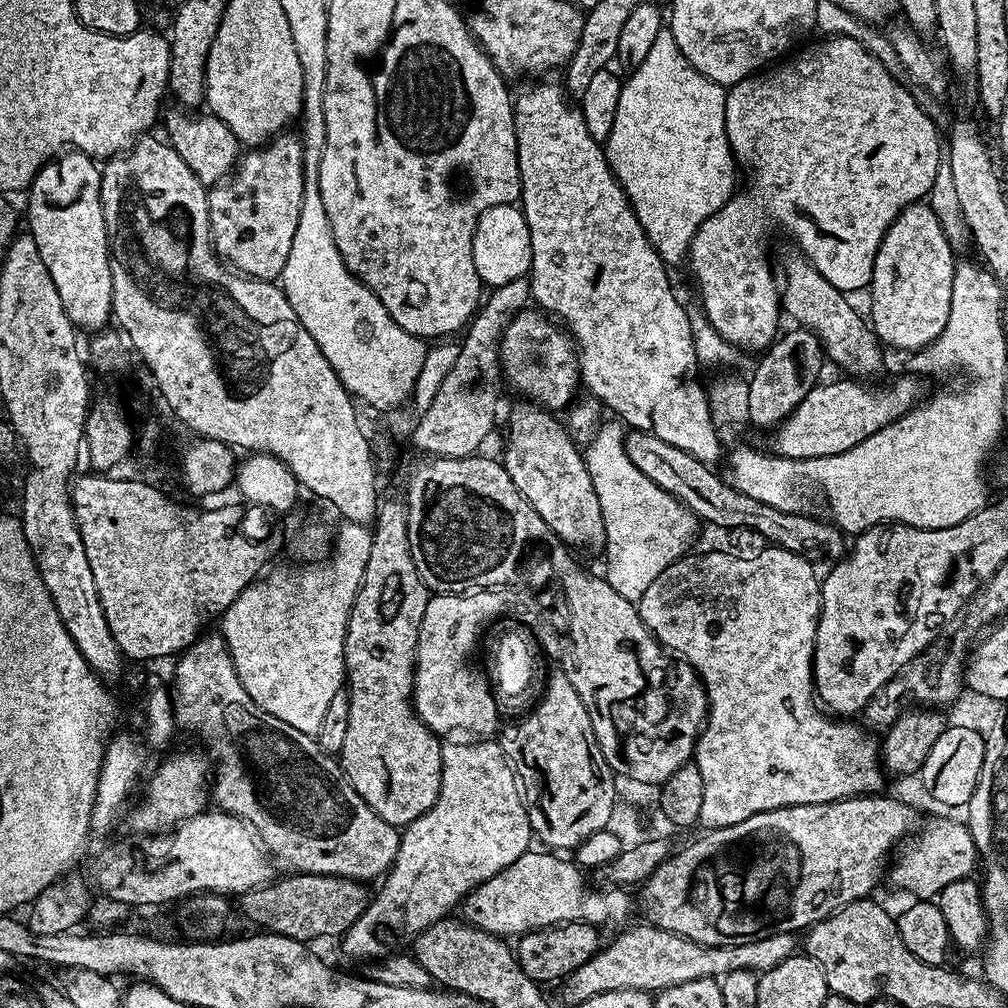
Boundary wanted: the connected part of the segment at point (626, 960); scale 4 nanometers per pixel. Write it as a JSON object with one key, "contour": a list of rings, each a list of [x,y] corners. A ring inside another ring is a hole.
{"contour":[[[655,926],[628,928],[613,944],[605,943],[596,955],[578,966],[563,981],[564,1000],[578,1006],[598,994],[614,990],[638,990],[655,994],[661,988],[678,986],[698,978],[722,978],[734,970],[750,970],[757,974],[778,966],[797,951],[798,940],[791,932],[779,932],[766,938],[734,946],[702,946],[673,932]]]}

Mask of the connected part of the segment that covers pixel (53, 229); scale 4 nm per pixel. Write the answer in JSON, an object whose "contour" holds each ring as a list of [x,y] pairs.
{"contour":[[[65,151],[41,168],[28,195],[28,228],[58,286],[58,298],[77,329],[100,330],[113,319],[114,282],[110,274],[108,235],[100,201],[101,169],[84,152]]]}

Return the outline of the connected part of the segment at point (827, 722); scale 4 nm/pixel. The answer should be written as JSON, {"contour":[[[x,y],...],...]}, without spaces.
{"contour":[[[764,546],[764,549],[757,556],[735,556],[732,552],[700,552],[697,556],[692,555],[683,555],[679,560],[675,560],[669,568],[662,570],[662,574],[658,574],[658,578],[654,578],[654,582],[650,582],[649,588],[646,589],[646,594],[642,594],[642,598],[638,602],[638,607],[645,628],[650,629],[653,636],[656,637],[657,641],[663,647],[688,661],[689,666],[700,675],[700,680],[704,684],[704,689],[708,695],[708,719],[704,721],[704,727],[700,729],[700,734],[696,737],[696,750],[694,753],[694,762],[698,766],[698,770],[702,770],[702,814],[700,815],[700,824],[708,830],[713,828],[729,828],[738,822],[746,822],[746,818],[750,818],[754,814],[762,814],[770,810],[789,808],[790,806],[798,806],[799,804],[838,802],[839,800],[848,800],[851,796],[867,796],[869,794],[879,793],[883,789],[880,787],[884,784],[886,773],[882,767],[882,752],[878,747],[878,740],[875,740],[871,736],[873,733],[867,727],[861,726],[859,723],[857,723],[858,725],[852,724],[856,722],[848,718],[833,718],[831,715],[825,714],[818,707],[818,697],[814,691],[812,682],[812,659],[814,658],[814,650],[816,649],[816,631],[820,625],[820,585],[822,583],[821,577],[819,575],[816,577],[817,565],[813,561],[807,560],[805,556],[799,556],[790,550],[775,546]]]}

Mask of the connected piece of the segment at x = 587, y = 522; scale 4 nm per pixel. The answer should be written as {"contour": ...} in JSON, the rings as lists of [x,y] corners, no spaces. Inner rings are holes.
{"contour":[[[531,402],[521,405],[508,420],[508,445],[502,455],[505,470],[526,502],[534,506],[542,522],[546,522],[548,529],[565,545],[573,549],[599,549],[604,543],[604,519],[581,449],[576,449],[577,441],[563,423],[560,425],[552,417],[555,415],[549,409]]]}

